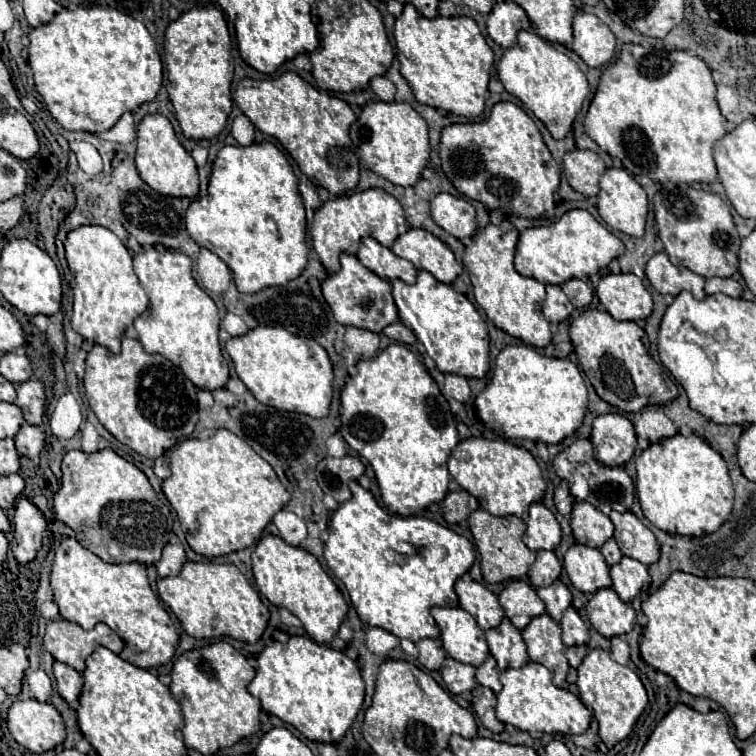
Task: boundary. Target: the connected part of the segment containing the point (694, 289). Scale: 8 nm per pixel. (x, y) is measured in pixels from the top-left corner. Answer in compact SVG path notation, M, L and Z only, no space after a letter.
M664 251L656 253L648 265L646 275L652 283L652 287L662 295L678 295L680 291L690 291L696 299L704 299L704 277L692 273L686 267L676 267L670 263L668 255Z

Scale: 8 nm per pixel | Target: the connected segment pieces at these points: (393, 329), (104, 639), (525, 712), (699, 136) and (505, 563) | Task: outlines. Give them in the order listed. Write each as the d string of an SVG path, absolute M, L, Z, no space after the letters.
M400 321L388 325L382 333L384 333L386 337L390 337L390 339L394 339L394 341L398 341L398 343L406 343L406 345L412 345L412 343L416 341L414 333L412 333L408 327L404 327Z
M56 619L46 627L44 635L46 651L50 651L56 661L66 663L80 673L86 669L84 661L94 651L96 645L104 645L110 651L120 653L124 641L106 623L98 623L92 629L82 629L72 621Z
M530 661L520 669L506 669L500 673L502 691L498 693L496 717L502 723L514 725L522 731L542 731L542 733L584 733L592 721L592 713L586 705L570 691L552 685L552 671L540 663Z
M622 45L620 57L600 77L584 119L584 129L610 157L618 157L632 175L646 175L660 183L714 183L714 143L726 135L724 117L716 103L716 85L708 65L686 51L648 51L642 45Z
M476 509L470 513L468 517L468 525L472 531L474 545L480 554L480 567L482 567L482 577L486 583L502 583L508 579L520 579L526 577L526 573L530 571L536 555L534 551L530 551L524 541L524 529L526 523L514 515L510 517L494 517L484 509Z

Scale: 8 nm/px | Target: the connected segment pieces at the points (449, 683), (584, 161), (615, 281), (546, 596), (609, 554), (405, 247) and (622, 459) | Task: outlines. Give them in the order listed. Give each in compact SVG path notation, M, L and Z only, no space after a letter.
M448 657L440 669L440 675L446 683L446 689L450 693L464 693L464 691L472 691L476 687L476 667L472 665L464 665L452 657Z
M574 149L564 155L562 163L564 175L574 191L586 197L594 197L598 193L598 179L606 171L606 165L598 153L588 149Z
M608 273L596 287L600 303L618 321L642 321L652 313L652 297L634 273Z
M556 579L552 585L548 587L542 587L542 589L536 589L538 597L544 601L546 605L546 613L556 621L560 623L562 619L562 613L572 605L572 593L568 591L568 587Z
M608 539L608 541L600 547L600 551L602 551L602 555L606 557L606 563L608 563L608 565L616 565L616 563L622 559L622 551L618 549L618 545L616 545L614 539Z
M408 229L390 247L398 257L412 261L416 269L432 273L442 283L454 283L462 273L462 265L454 259L454 253L446 243L424 229Z
M604 413L592 425L594 457L604 465L624 465L636 449L634 425L622 413Z

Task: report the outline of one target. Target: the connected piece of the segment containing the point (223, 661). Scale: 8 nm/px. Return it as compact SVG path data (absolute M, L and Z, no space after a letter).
M216 641L182 653L174 661L170 677L170 691L184 713L182 735L188 749L212 755L218 749L232 747L236 741L250 737L260 729L260 701L246 689L246 685L254 679L254 667L230 643Z

